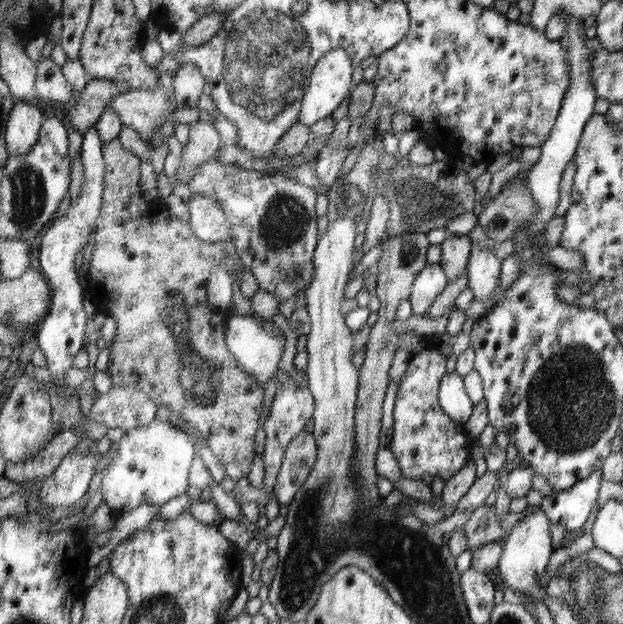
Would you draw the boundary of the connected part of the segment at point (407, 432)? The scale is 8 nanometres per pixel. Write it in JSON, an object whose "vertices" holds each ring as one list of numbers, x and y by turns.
{"vertices":[[429,344,418,354,412,355,405,375,399,383,399,390,395,400,395,409,393,410,393,434,388,449,395,455,403,477,411,480,422,479,421,476,430,474,434,479,451,479,455,472,459,472,471,454,471,438,465,432,465,426,461,422,449,419,447,414,443,413,438,400,438,391,441,378,447,373,445,366,445,356,440,350,436,350,433,344]]}

